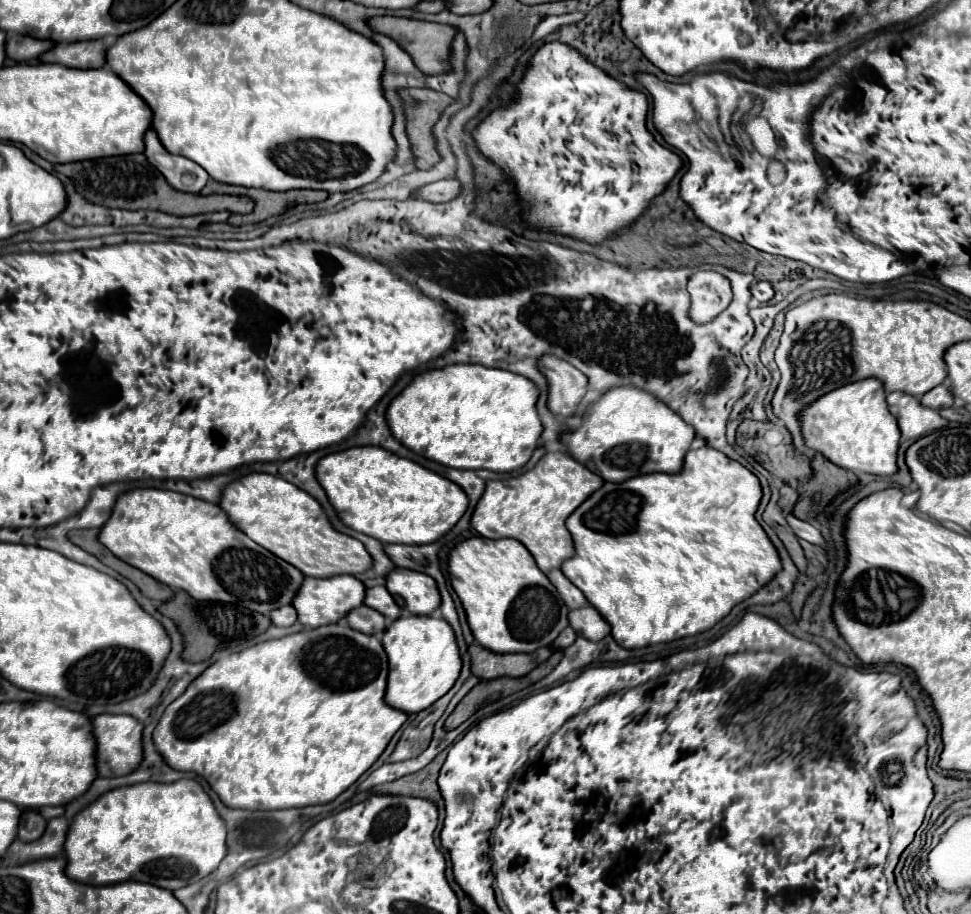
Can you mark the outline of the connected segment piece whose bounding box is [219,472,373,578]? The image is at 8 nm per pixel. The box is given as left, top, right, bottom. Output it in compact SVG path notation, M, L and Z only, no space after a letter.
M259 472L243 476L225 488L219 506L239 530L263 548L275 552L275 556L291 562L299 570L313 568L303 570L305 576L331 578L341 574L361 574L373 566L371 554L357 538L335 530L323 506L311 494L279 476Z

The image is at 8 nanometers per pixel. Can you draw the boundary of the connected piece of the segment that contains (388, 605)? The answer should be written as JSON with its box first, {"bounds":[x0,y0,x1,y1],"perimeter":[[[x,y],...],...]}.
{"bounds":[365,586,401,622],"perimeter":[[[375,586],[375,588],[367,588],[365,594],[365,604],[379,610],[387,620],[395,622],[401,616],[401,608],[395,602],[395,598],[387,592],[385,586]]]}

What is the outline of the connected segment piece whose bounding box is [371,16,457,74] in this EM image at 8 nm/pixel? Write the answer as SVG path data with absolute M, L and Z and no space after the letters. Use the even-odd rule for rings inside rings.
M379 16L371 20L371 28L391 36L403 50L411 54L415 60L417 68L425 74L447 74L451 70L449 56L453 48L453 38L457 34L457 28L445 26L445 24L435 24L435 22L421 22L421 20L411 20L411 18L395 18L395 16Z

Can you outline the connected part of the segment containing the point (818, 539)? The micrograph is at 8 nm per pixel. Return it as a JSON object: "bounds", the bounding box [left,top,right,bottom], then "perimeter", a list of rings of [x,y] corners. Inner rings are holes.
{"bounds":[785,514,827,548],"perimeter":[[[787,514],[785,518],[787,518],[787,522],[791,524],[793,532],[795,532],[801,540],[807,540],[807,542],[817,544],[817,546],[823,546],[823,548],[827,546],[827,540],[823,538],[823,534],[821,534],[815,526],[811,526],[811,524],[807,524],[807,522],[803,522],[803,520],[795,518],[793,514]]]}

